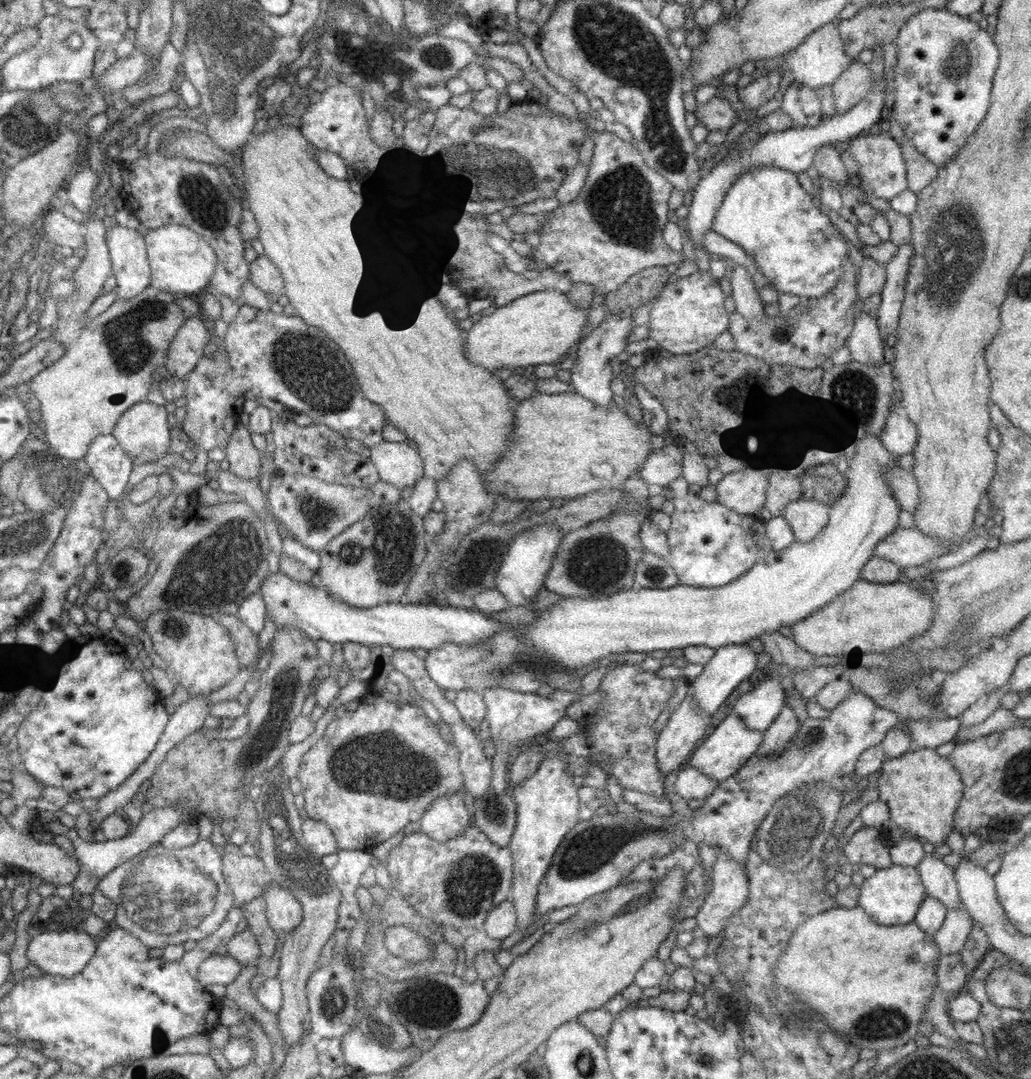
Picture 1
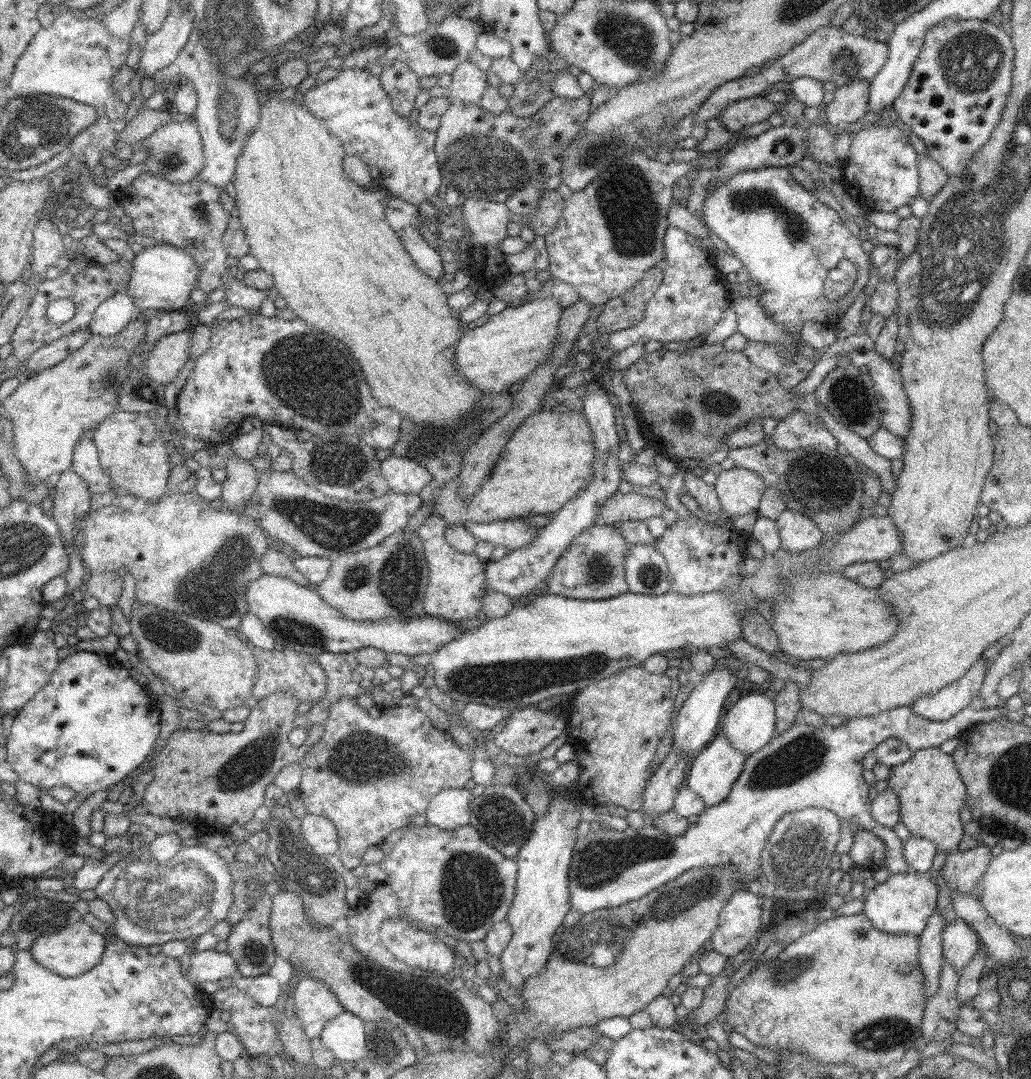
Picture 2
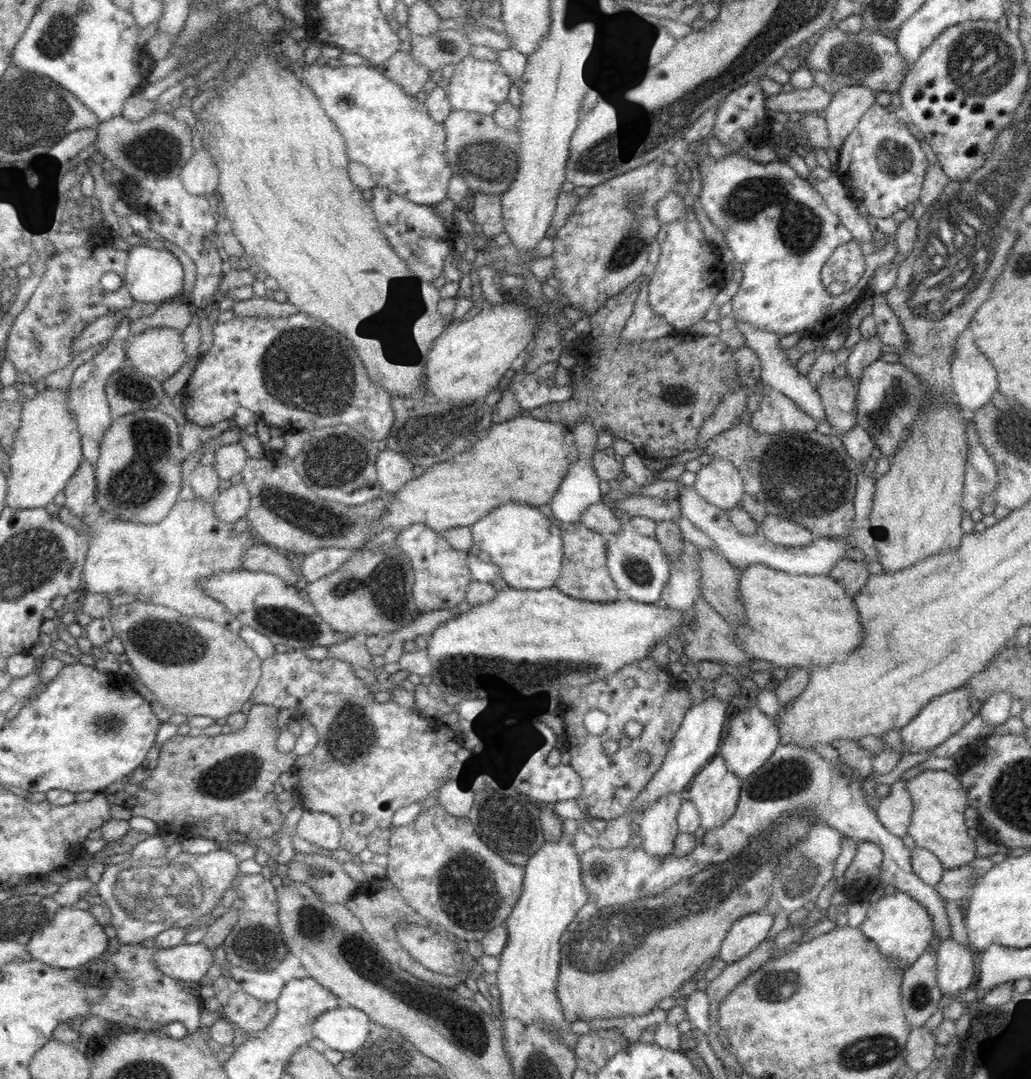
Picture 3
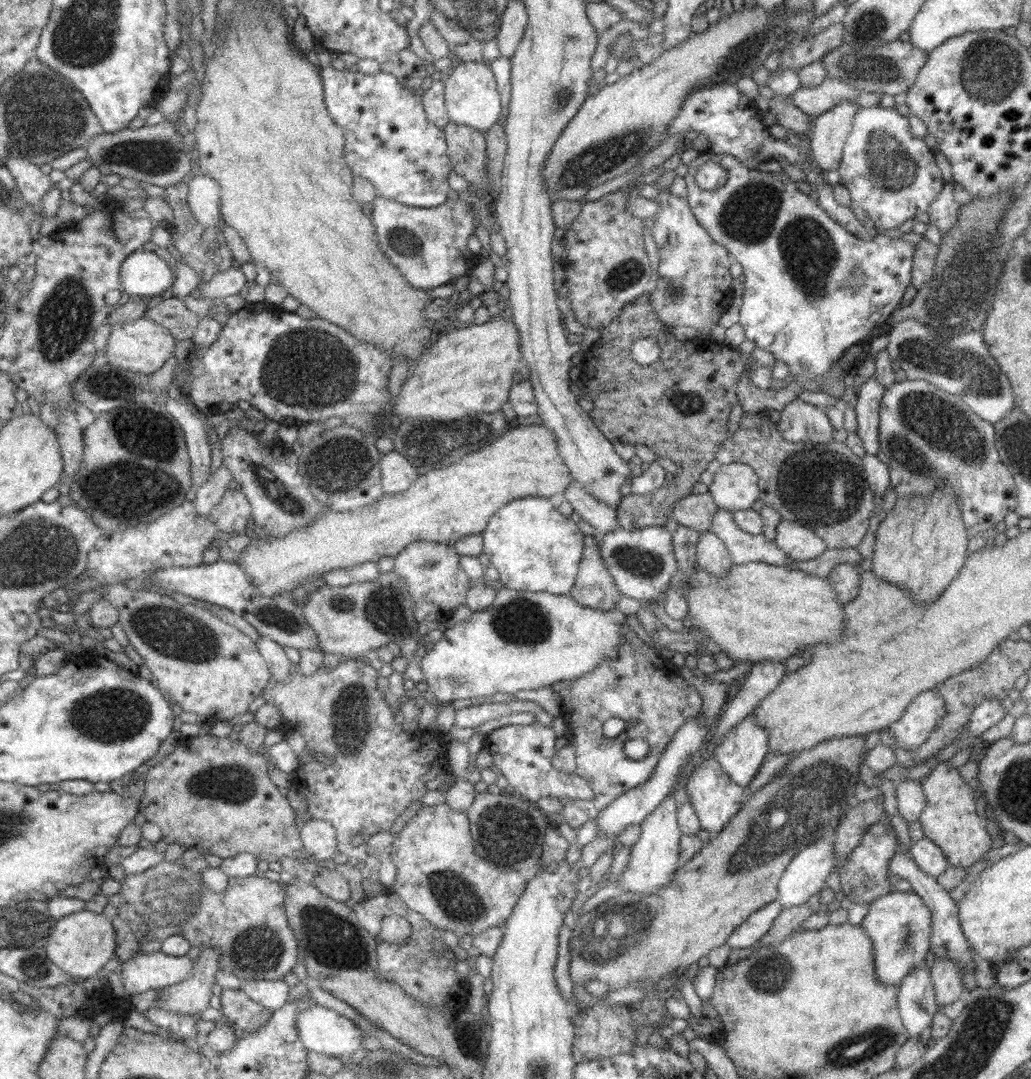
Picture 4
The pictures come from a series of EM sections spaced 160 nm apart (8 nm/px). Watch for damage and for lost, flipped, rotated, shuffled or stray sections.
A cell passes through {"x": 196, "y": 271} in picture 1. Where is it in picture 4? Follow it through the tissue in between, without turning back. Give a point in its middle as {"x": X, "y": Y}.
{"x": 144, "y": 274}

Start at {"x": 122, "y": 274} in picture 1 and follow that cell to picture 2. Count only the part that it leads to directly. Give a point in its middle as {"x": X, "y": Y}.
{"x": 112, "y": 314}

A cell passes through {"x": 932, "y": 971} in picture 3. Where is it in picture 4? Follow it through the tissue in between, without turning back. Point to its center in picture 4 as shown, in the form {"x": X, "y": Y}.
{"x": 917, "y": 1004}

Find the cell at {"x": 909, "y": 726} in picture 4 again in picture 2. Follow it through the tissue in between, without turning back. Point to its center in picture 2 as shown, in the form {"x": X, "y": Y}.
{"x": 944, "y": 705}

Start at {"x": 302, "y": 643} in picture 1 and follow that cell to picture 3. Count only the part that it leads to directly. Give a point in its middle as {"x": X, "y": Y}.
{"x": 214, "y": 788}

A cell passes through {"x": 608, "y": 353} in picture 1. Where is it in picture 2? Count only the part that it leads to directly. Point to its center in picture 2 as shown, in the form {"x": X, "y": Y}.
{"x": 521, "y": 572}

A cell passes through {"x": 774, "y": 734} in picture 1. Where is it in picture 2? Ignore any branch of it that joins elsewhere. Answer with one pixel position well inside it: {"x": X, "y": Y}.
{"x": 787, "y": 710}

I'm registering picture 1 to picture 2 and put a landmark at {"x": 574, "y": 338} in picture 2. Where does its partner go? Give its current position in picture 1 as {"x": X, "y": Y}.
{"x": 573, "y": 336}

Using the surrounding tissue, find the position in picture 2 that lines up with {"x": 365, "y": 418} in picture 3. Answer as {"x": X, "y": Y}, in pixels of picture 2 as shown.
{"x": 369, "y": 421}

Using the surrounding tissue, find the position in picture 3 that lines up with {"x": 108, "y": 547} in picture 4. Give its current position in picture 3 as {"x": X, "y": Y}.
{"x": 110, "y": 558}

